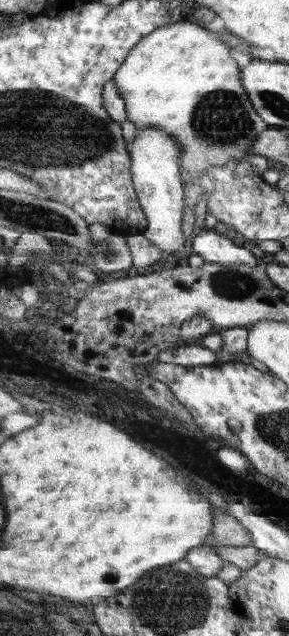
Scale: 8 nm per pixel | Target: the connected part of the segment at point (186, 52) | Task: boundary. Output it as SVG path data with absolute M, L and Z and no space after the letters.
M191 19L166 24L145 36L136 44L121 69L113 76L109 86L116 88L126 101L127 118L137 131L157 126L173 134L181 150L181 174L183 183L190 183L210 167L222 167L253 154L251 148L256 139L270 125L259 115L242 84L240 64L230 56L230 47L218 39L218 34Z

